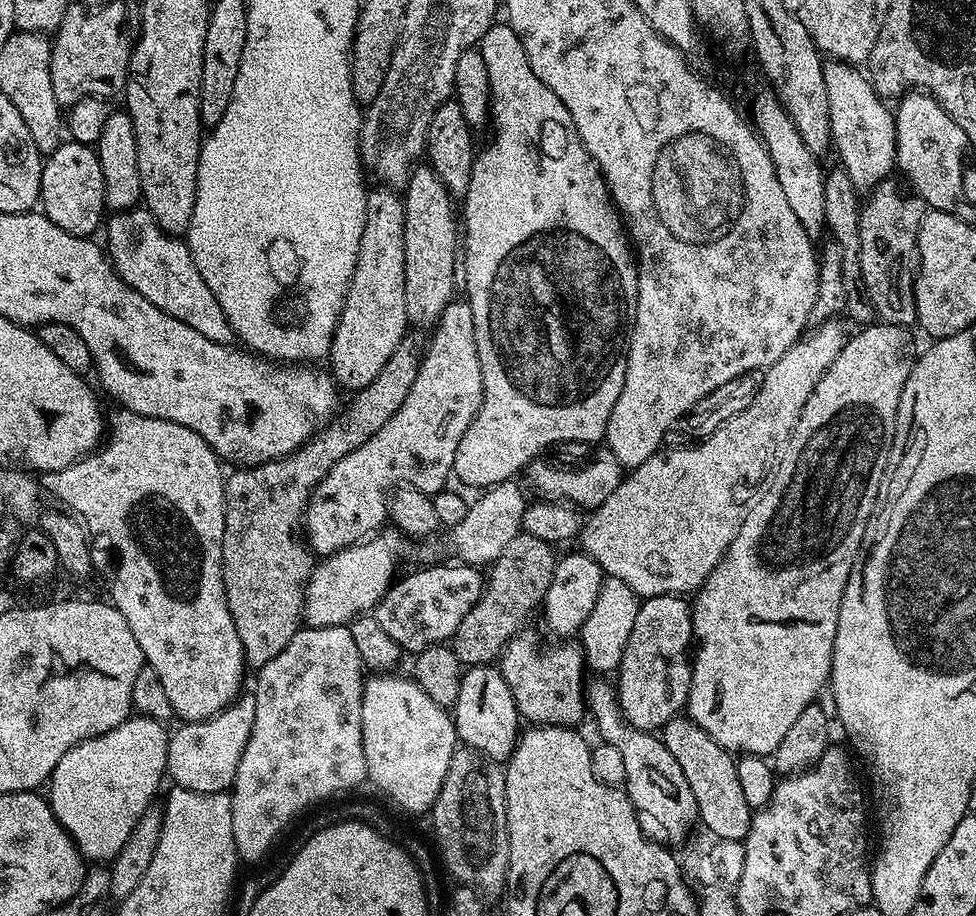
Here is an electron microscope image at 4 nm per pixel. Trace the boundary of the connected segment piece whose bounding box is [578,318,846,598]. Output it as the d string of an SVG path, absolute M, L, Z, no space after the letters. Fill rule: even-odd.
M833 318L827 320L825 324L815 325L803 338L796 341L794 346L790 346L790 350L786 350L786 354L782 354L782 358L778 358L778 362L774 362L763 373L764 381L760 384L760 393L745 406L744 412L740 412L737 416L729 418L725 424L720 424L701 444L688 444L685 448L672 448L656 452L650 458L646 458L646 462L639 464L637 468L631 469L625 475L624 480L618 486L618 490L614 490L614 494L610 494L610 498L606 498L606 502L602 502L602 506L591 509L592 516L583 521L580 535L578 537L579 547L589 556L598 562L598 566L604 572L605 577L621 580L626 582L626 586L630 586L630 590L634 590L637 596L647 598L650 596L675 596L677 594L692 594L700 589L706 582L706 578L718 566L720 559L726 554L726 550L730 546L730 542L734 542L734 534L740 529L740 521L742 519L742 507L736 501L736 491L743 486L744 480L748 480L751 476L756 476L768 464L768 455L783 445L791 436L794 426L798 422L798 418L802 414L802 410L806 406L806 402L810 398L810 394L814 390L814 386L818 386L818 382L822 378L822 374L834 362L834 358L838 358L838 354L842 350L846 339L846 331L839 324L839 319Z

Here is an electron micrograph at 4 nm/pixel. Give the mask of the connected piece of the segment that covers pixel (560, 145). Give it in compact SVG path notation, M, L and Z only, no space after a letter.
M493 22L479 40L478 51L486 62L486 74L490 78L492 141L477 151L470 186L462 197L462 288L468 291L466 299L470 314L474 314L474 342L478 346L478 362L482 366L484 397L474 422L470 422L466 434L462 434L462 442L458 442L452 471L455 479L460 479L462 483L475 490L487 490L506 478L504 444L516 444L520 440L522 447L536 448L540 440L604 440L610 410L614 410L614 402L618 402L618 394L622 394L622 382L626 378L630 325L636 315L637 265L634 263L633 245L626 235L624 221L612 202L604 175L586 146L582 146L582 138L578 138L570 110L562 106L562 98L558 98L558 94L554 94L554 90L550 90L550 86L546 86L534 70L530 70L530 58L526 58L526 50L522 50L518 34L514 34L506 22Z

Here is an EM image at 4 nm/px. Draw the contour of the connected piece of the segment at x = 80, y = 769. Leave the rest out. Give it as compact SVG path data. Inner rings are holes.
M133 714L128 719L123 720L118 726L114 726L110 730L106 730L106 734L98 734L89 740L80 740L70 750L66 750L66 754L62 754L62 762L58 762L58 766L52 772L52 778L46 788L46 799L52 805L52 812L58 818L58 822L70 834L70 838L76 844L76 849L80 851L80 855L88 862L111 862L115 860L118 853L122 850L122 846L126 846L126 838L130 838L130 834L134 834L134 826L138 826L138 822L142 818L142 814L146 814L148 808L153 807L156 791L160 788L160 783L166 780L167 766L167 746L169 739L169 729L161 721L152 720L149 716L141 716Z

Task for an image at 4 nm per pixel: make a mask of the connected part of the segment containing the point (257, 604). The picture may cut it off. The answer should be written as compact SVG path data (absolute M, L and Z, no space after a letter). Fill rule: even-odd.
M416 330L405 332L404 337L402 337L398 342L394 354L390 354L390 359L386 362L386 366L382 366L382 370L378 370L378 378L374 378L374 382L370 382L370 386L359 389L359 391L353 395L356 397L349 402L348 409L346 409L345 412L343 409L343 411L333 419L330 426L317 432L308 443L301 446L298 450L294 450L289 454L289 456L284 456L280 460L271 460L265 464L240 466L227 473L224 482L224 533L222 534L224 589L226 590L226 602L230 606L230 614L234 618L236 628L239 630L240 637L242 638L244 659L249 669L258 670L262 666L266 666L266 662L270 662L270 658L278 658L278 654L282 654L282 650L286 650L290 638L294 638L294 634L300 631L304 618L304 591L308 585L308 579L312 576L312 569L314 567L314 553L302 539L302 521L304 518L304 512L308 509L309 495L314 489L316 489L318 482L322 482L322 478L328 476L328 472L336 465L338 458L346 458L346 454L350 454L358 446L370 442L370 438L374 434L378 434L378 430L382 430L382 426L386 426L386 422L390 422L390 418L394 418L394 414L398 414L398 406L402 406L402 402L406 402L406 394L410 394L410 386L414 386L414 378L418 378L418 370L420 369L420 363L424 357L426 340L425 337L422 338L419 335L423 336Z

